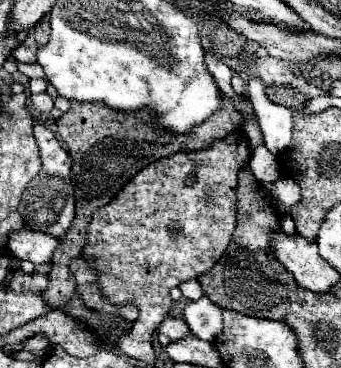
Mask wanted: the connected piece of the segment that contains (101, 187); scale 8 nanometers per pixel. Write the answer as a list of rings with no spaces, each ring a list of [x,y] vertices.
[[[225,97],[225,107],[219,113],[211,115],[203,125],[195,127],[191,133],[167,135],[153,129],[147,111],[133,115],[133,113],[111,111],[109,107],[105,107],[105,103],[71,101],[71,109],[55,121],[55,131],[73,159],[71,175],[73,175],[77,203],[75,203],[73,225],[61,237],[61,247],[57,247],[59,251],[55,251],[53,255],[49,285],[47,291],[43,293],[45,313],[49,313],[51,309],[62,309],[75,293],[75,279],[69,271],[69,263],[71,259],[81,257],[81,251],[87,243],[87,225],[91,221],[93,211],[107,205],[121,191],[121,187],[125,187],[127,181],[131,181],[133,175],[137,175],[149,163],[179,151],[207,149],[217,139],[225,139],[227,135],[239,131],[239,111],[233,107],[233,101]]]

